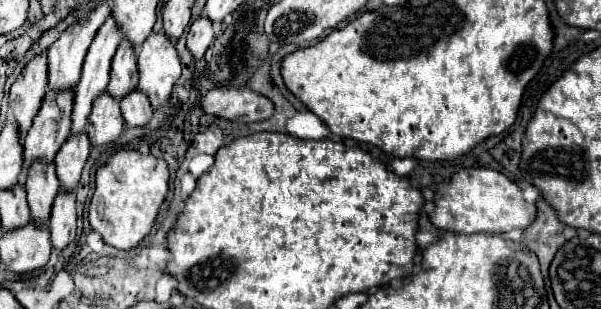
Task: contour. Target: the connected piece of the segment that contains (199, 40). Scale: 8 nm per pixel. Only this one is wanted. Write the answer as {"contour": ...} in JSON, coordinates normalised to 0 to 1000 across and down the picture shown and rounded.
{"contour":[[[339,52],[326,71],[319,71],[316,104],[313,104],[313,162],[326,201],[333,201],[356,136],[356,104],[353,104],[353,71]]]}

